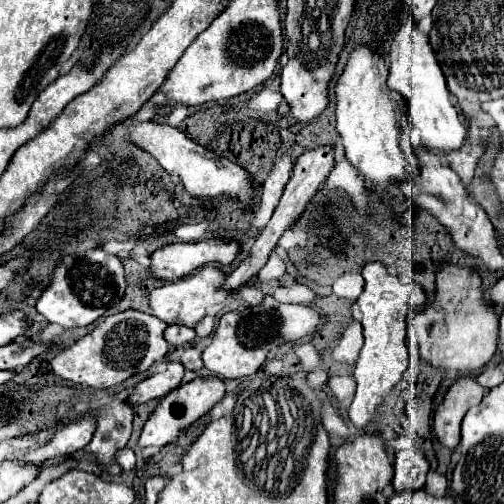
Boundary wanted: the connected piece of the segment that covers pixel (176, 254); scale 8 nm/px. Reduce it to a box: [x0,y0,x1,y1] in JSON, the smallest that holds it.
[151,239,239,281]

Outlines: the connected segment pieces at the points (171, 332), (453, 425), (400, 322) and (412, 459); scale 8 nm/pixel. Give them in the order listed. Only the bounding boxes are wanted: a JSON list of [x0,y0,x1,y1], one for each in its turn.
[[165,325,197,347],[433,377,485,451],[349,261,427,429],[393,449,429,491]]

